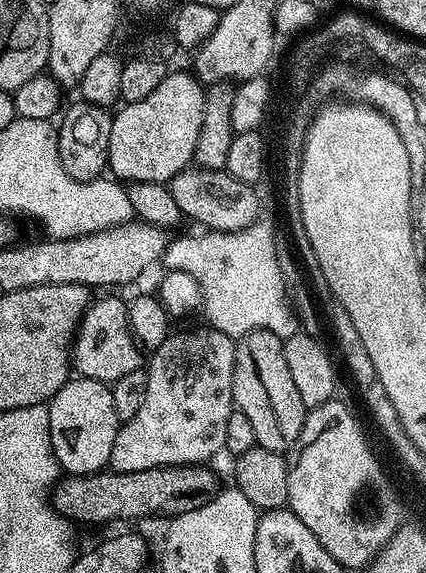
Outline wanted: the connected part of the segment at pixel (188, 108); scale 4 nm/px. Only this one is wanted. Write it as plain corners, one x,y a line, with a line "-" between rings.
170,71
147,98
116,109
107,168
118,181
165,184
194,163
195,142
199,142
199,126
203,126
205,93
202,85
186,72

